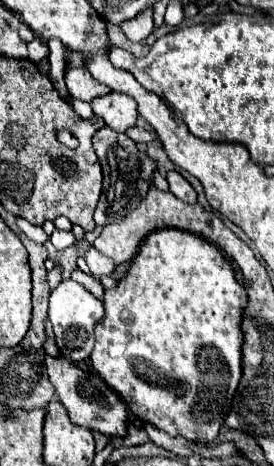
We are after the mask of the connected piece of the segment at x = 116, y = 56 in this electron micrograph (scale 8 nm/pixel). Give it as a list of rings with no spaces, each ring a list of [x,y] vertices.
[[[111,46],[109,50],[109,59],[111,63],[113,63],[115,67],[125,69],[133,74],[133,69],[127,69],[129,57],[134,57],[134,55],[122,48]]]

